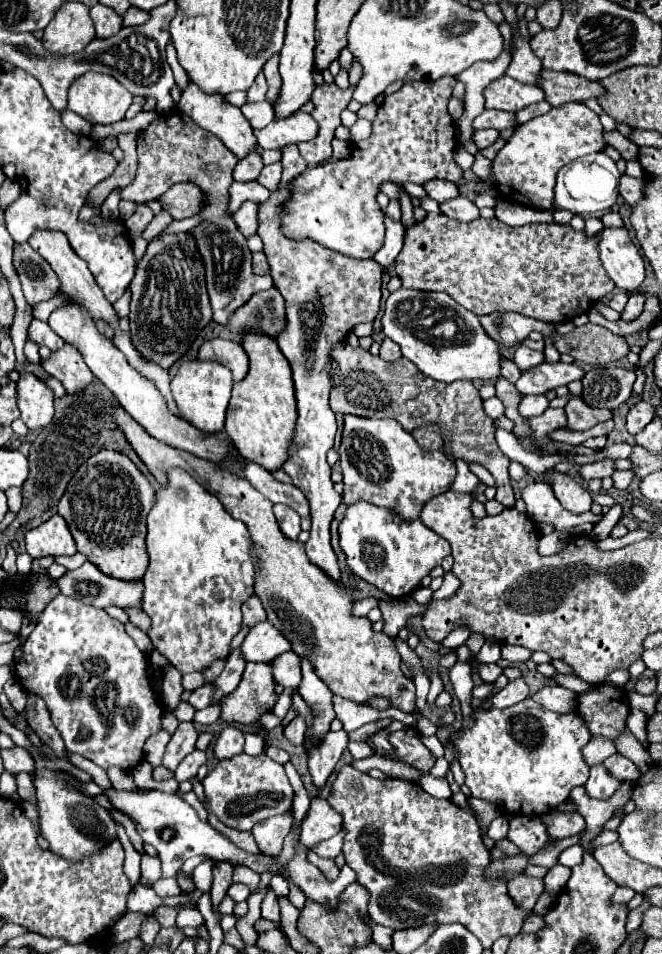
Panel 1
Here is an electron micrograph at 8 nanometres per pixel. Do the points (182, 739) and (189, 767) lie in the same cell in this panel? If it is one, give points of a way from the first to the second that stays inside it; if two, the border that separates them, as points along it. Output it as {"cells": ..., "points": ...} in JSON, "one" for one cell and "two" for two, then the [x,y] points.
{"cells":"two","points":[[174,771],[176,770],[176,767],[178,767],[178,765],[180,765],[180,763],[184,760],[184,757],[192,753],[192,751],[197,748]]}

